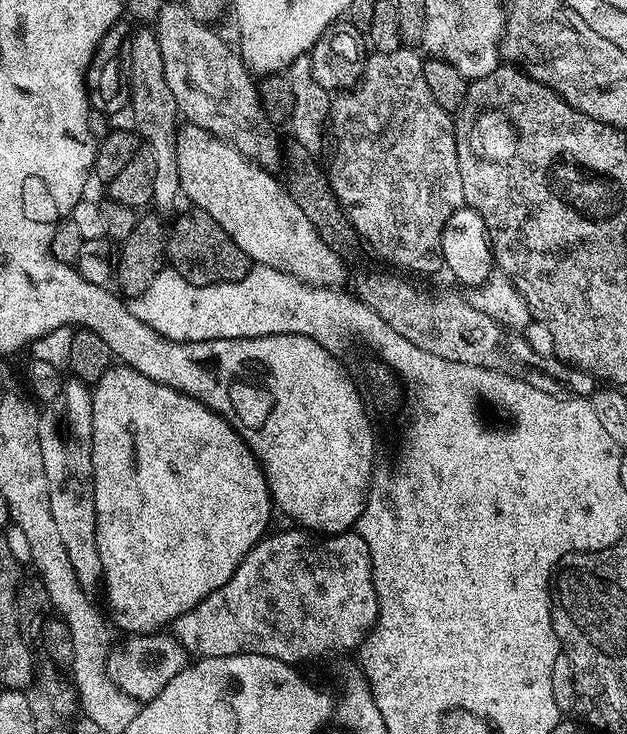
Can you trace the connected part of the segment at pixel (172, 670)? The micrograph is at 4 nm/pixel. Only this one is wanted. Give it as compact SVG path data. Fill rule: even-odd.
M157 630L143 634L128 634L124 641L113 643L108 652L106 670L112 681L137 702L147 702L154 697L190 662L190 653L176 641L175 635Z

